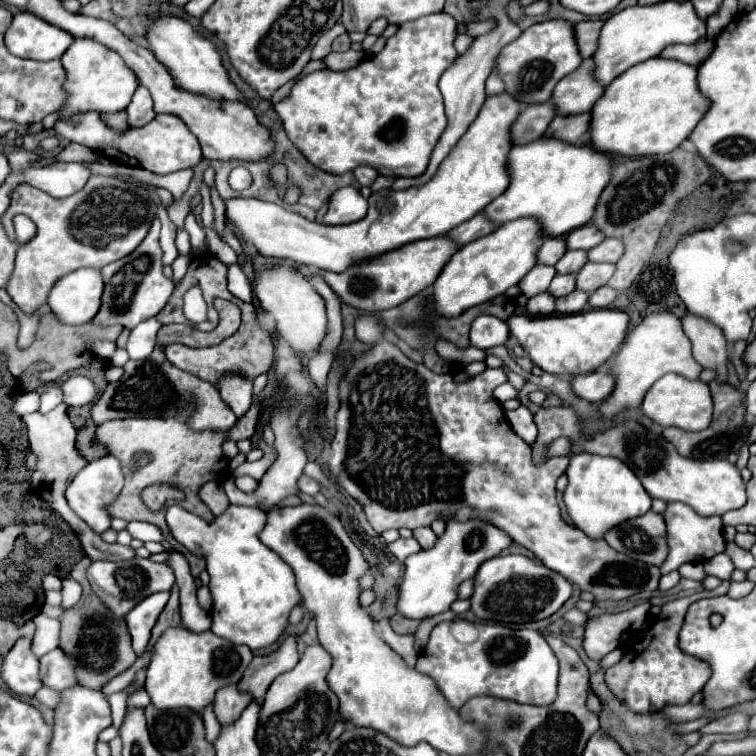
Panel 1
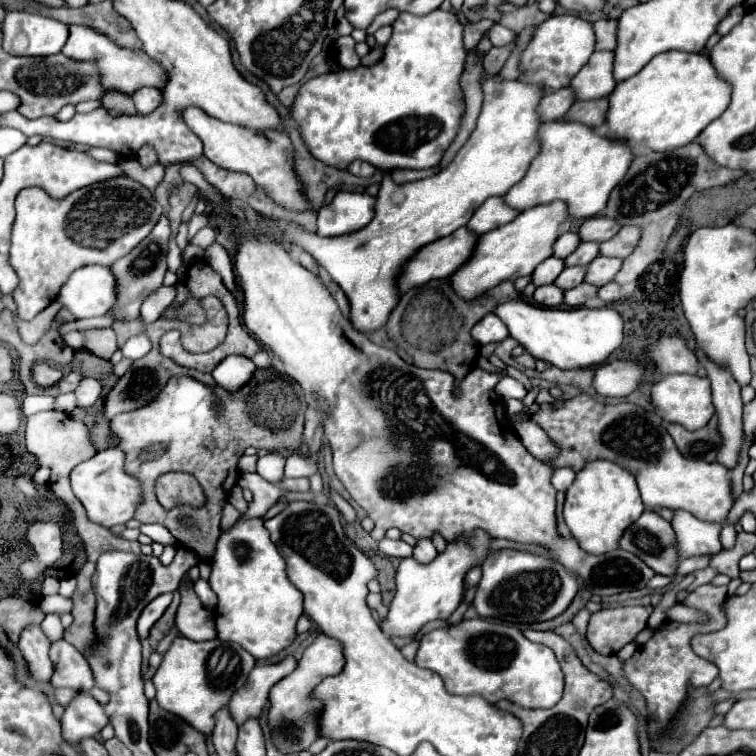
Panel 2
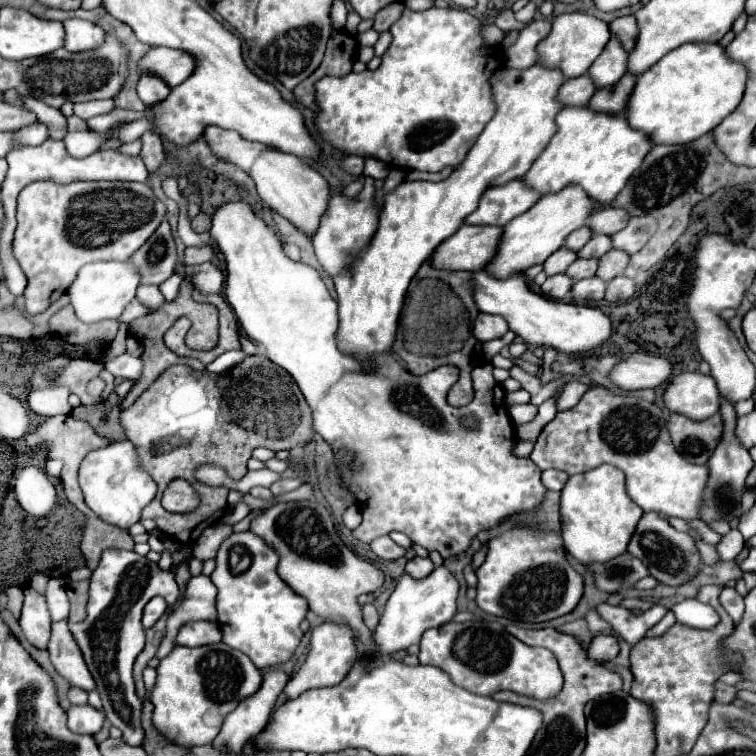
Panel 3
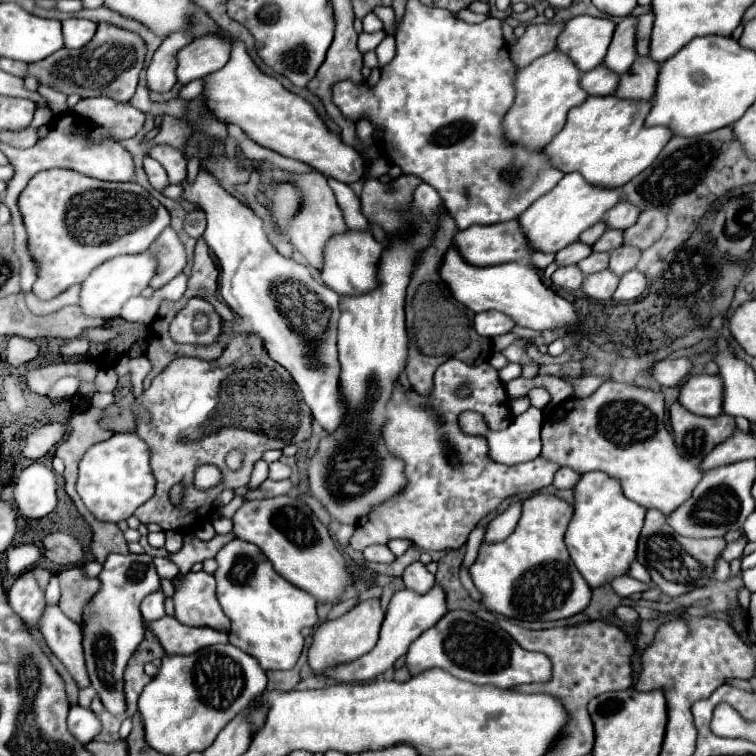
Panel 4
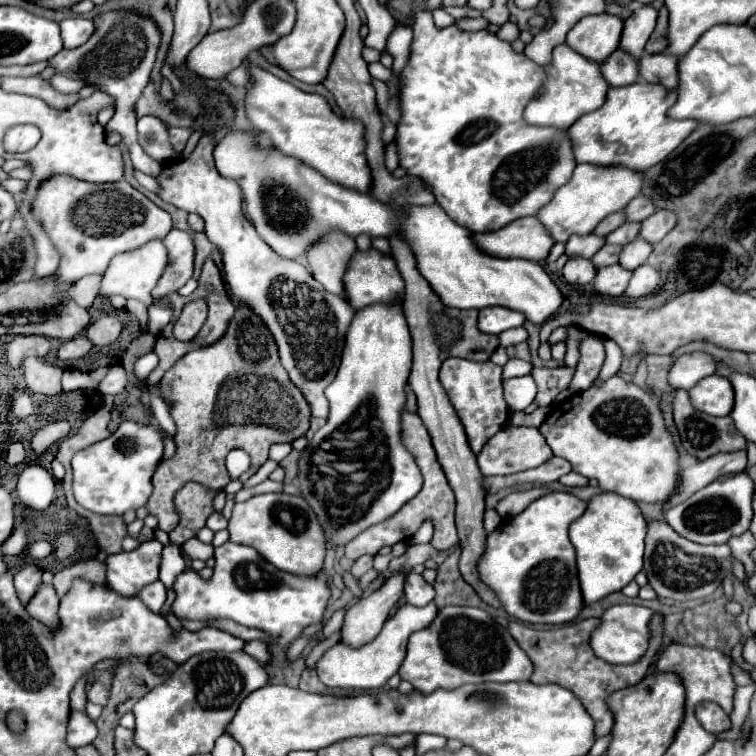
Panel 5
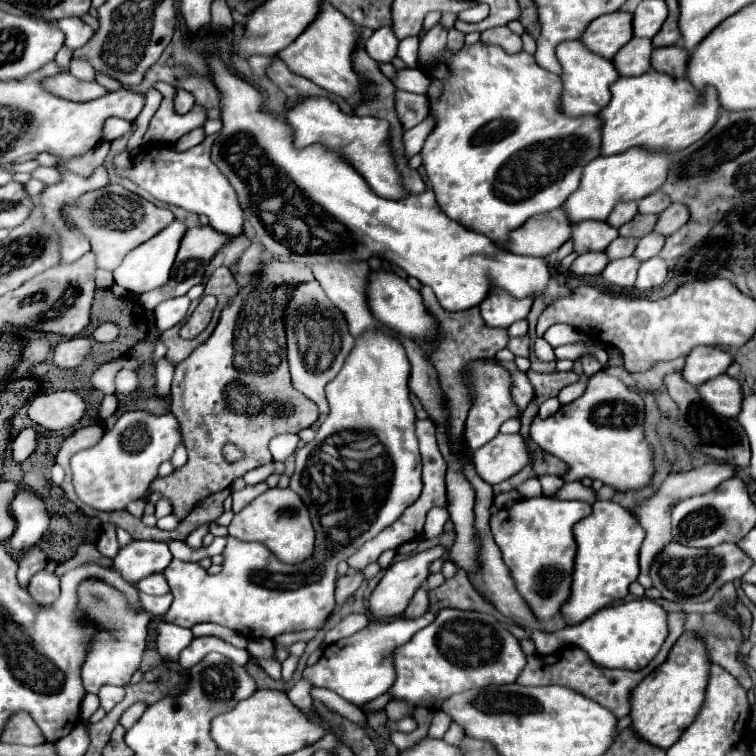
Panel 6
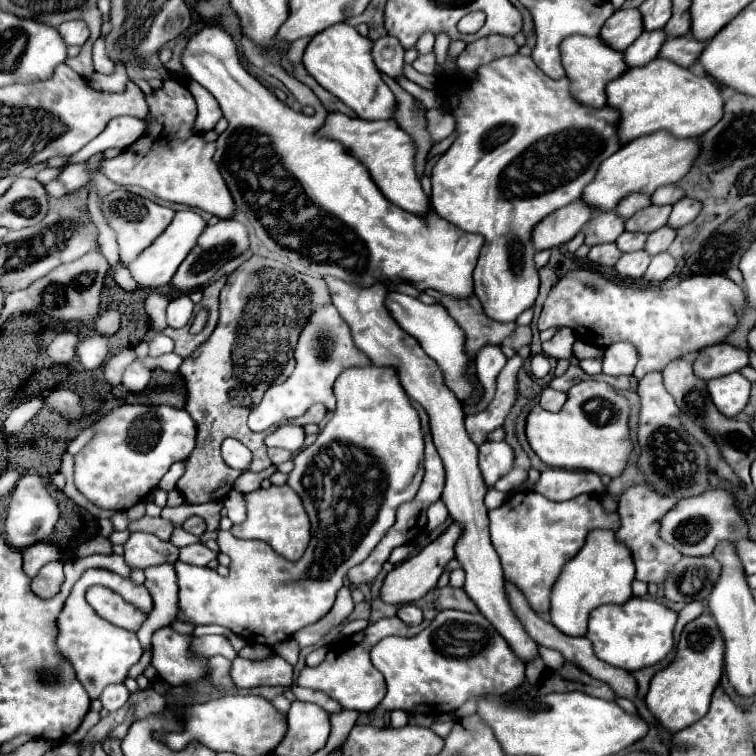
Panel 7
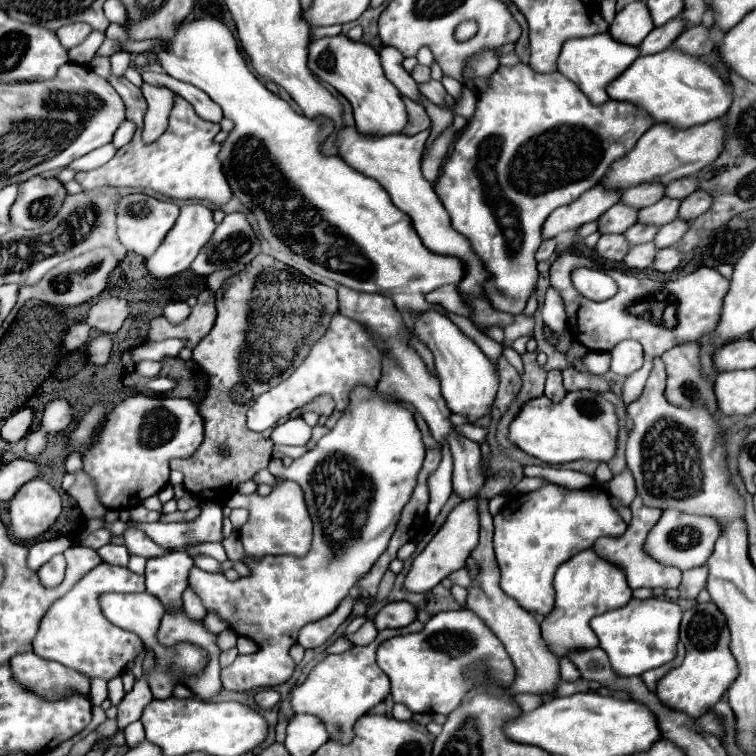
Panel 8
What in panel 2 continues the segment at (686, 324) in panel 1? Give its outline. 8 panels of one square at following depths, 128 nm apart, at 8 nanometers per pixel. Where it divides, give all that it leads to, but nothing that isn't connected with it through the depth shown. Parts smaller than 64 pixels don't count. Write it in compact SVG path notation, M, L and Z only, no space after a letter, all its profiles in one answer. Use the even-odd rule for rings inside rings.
M698 350L700 364L706 368L708 378L712 382L714 408L718 414L718 430L722 434L722 444L718 448L716 462L734 470L740 460L740 450L744 444L742 434L742 398L740 386L732 380L732 374L726 368L710 364L710 360Z

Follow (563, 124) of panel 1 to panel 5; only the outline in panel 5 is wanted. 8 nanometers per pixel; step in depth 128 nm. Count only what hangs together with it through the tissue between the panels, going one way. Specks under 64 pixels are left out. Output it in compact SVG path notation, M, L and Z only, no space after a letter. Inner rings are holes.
M644 54L640 58L640 78L652 84L664 84L668 90L678 88L678 58L668 54Z

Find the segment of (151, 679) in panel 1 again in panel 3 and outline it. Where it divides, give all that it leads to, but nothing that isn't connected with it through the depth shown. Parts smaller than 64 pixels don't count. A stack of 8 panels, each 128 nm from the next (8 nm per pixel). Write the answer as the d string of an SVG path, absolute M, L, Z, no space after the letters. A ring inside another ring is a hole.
M224 644L200 648L174 646L174 650L160 660L156 670L156 684L148 694L148 700L154 704L152 722L168 742L184 748L212 744L226 714L230 714L242 698L252 696L262 684L262 672L252 664L252 660L240 650L232 650ZM210 652L218 652L220 670L206 668L204 662Z

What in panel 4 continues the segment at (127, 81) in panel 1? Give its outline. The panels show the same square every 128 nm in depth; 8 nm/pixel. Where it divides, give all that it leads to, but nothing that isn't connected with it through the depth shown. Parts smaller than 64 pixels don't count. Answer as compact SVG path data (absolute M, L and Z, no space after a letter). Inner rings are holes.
M66 18L66 20L62 20L62 32L64 32L64 46L66 48L82 48L94 36L96 24L92 20ZM210 32L196 38L192 44L188 44L188 48L182 48L176 54L178 82L188 84L192 80L218 72L230 60L230 50L232 50L230 36Z

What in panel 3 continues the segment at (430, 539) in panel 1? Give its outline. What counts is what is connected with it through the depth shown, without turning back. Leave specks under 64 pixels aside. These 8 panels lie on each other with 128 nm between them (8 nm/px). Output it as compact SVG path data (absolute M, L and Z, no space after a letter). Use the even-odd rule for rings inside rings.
M416 556L416 558L412 558L412 560L406 564L406 574L410 574L410 576L416 578L416 580L426 578L432 570L434 570L434 566L432 566L432 560L430 560L430 558L420 558L420 556Z

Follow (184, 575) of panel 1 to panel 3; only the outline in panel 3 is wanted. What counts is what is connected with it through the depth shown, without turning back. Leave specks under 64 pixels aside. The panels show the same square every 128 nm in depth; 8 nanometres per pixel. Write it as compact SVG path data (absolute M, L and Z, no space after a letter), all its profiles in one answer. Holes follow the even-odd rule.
M196 622L196 624L184 624L184 628L178 630L176 646L206 646L206 644L218 644L222 640L222 630L216 622Z

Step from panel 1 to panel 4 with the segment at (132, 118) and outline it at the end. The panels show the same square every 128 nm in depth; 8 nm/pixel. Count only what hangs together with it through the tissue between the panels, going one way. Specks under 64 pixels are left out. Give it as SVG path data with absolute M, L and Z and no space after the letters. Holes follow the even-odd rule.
M174 32L162 42L146 70L150 90L166 92L176 84L176 52L180 52L190 42L192 38L188 36L188 32Z

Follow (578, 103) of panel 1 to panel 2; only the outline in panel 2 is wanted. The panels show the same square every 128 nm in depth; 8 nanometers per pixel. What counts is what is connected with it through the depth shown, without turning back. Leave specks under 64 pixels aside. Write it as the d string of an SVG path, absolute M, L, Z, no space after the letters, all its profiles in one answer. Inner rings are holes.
M602 50L594 52L588 64L572 78L570 86L576 90L578 100L594 100L608 96L616 88L616 80L612 76L614 52Z

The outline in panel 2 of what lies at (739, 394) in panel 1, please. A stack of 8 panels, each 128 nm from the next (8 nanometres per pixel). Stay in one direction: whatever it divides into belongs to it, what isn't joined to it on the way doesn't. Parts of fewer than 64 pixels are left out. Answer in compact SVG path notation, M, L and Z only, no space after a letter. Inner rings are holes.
M712 416L712 420L696 432L686 430L680 424L668 424L666 430L672 436L672 440L682 456L714 462L716 448L720 446L720 432L718 432L716 416Z

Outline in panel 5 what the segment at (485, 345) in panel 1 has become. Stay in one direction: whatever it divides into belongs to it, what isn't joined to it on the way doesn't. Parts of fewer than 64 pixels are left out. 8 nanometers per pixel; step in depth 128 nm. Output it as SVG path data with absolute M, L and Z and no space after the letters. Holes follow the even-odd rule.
M490 306L490 308L482 308L480 310L480 320L478 320L478 328L486 334L500 334L504 330L492 330L492 328L516 328L522 326L526 320L526 316L522 312L510 310L510 308L502 308L502 306Z

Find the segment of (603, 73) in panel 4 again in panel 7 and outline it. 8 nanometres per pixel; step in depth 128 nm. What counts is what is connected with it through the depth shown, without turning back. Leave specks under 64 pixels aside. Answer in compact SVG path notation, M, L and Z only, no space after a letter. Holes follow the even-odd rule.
M656 30L656 32L642 32L640 38L624 52L626 56L626 64L630 68L636 68L636 66L642 66L644 62L650 62L658 56L662 44L666 40L666 34L664 30Z

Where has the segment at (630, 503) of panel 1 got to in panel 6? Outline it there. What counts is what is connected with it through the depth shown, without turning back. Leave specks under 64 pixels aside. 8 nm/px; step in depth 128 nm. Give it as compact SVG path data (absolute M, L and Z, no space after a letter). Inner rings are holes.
M598 500L592 506L592 514L574 526L578 542L578 554L574 562L570 596L560 608L560 616L566 626L578 626L596 610L622 600L628 594L628 586L638 578L638 552L644 540L644 530L636 518L616 502Z

